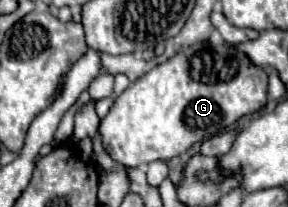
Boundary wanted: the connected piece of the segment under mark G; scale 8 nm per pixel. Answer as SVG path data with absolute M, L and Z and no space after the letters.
M210 42L192 44L192 46L188 46L186 50L180 50L180 52L178 52L176 56L172 56L170 60L166 60L164 64L158 64L154 70L150 70L148 74L144 74L144 76L138 78L136 82L132 82L132 84L116 98L116 102L114 102L112 108L110 108L110 112L108 112L106 118L102 118L102 122L100 122L102 146L104 146L104 150L112 156L114 162L118 162L118 164L122 164L122 166L128 166L128 168L130 168L130 166L146 166L146 164L150 164L150 162L154 162L154 160L168 160L168 158L174 158L174 156L186 152L192 144L196 144L196 142L200 142L200 140L204 140L204 138L210 138L212 134L220 132L222 128L232 126L238 118L262 110L262 108L266 106L266 88L268 88L268 74L266 74L262 68L254 66L254 64L252 64L240 50L236 50L234 46L230 46L230 44L218 44L218 46L214 46L214 44L210 44Z

